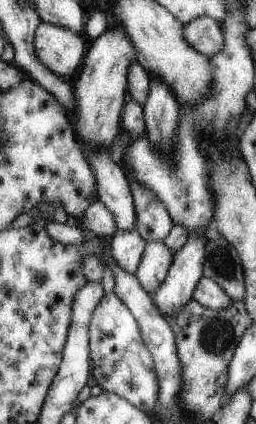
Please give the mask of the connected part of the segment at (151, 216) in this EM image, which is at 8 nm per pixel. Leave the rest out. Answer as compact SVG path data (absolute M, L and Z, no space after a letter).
M127 183L135 206L135 231L144 242L162 241L174 224L165 207L153 191L141 187L139 183Z

